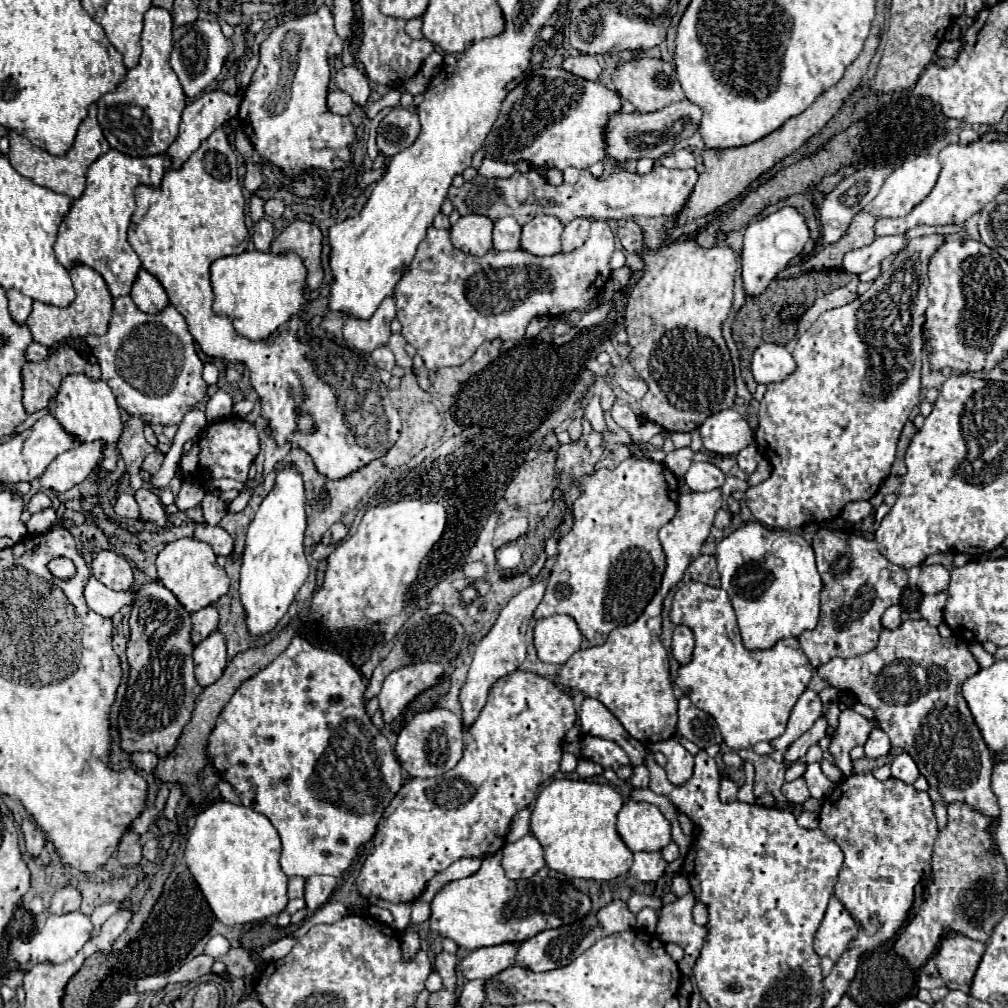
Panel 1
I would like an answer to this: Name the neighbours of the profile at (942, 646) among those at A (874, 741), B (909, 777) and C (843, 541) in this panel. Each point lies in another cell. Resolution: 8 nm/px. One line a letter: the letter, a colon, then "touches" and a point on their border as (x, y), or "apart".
A: touches (886, 734)
B: touches (913, 761)
C: touches (854, 655)

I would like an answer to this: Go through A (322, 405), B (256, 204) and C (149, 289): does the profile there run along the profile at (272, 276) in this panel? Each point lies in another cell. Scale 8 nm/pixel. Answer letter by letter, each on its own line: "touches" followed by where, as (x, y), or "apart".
A: touches (226, 315)
B: apart
C: apart

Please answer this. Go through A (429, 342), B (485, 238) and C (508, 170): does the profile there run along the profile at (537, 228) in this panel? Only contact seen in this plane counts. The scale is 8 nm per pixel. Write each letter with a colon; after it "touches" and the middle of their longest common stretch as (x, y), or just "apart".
A: touches (538, 255)
B: apart
C: apart

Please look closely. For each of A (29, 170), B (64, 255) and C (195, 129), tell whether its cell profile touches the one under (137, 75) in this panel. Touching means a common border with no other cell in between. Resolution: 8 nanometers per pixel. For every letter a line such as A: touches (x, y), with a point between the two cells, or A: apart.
A: touches (101, 127)
B: touches (135, 157)
C: touches (178, 128)

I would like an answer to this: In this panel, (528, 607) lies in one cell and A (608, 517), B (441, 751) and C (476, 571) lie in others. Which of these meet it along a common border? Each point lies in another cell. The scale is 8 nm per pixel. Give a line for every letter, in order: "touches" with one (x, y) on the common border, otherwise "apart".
A: touches (543, 597)
B: touches (463, 722)
C: apart

